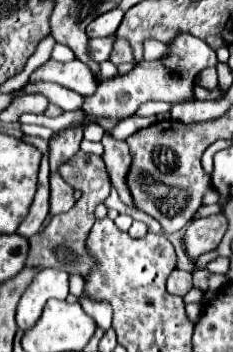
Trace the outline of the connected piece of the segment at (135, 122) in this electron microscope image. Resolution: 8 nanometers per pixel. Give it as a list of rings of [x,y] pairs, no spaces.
[[[127,117],[127,119],[123,119],[121,123],[117,123],[113,129],[109,129],[107,133],[111,135],[111,137],[115,137],[115,139],[121,139],[121,141],[125,141],[129,135],[133,135],[137,129],[143,129],[143,127],[149,127],[149,125],[153,125],[157,119],[155,117]]]

